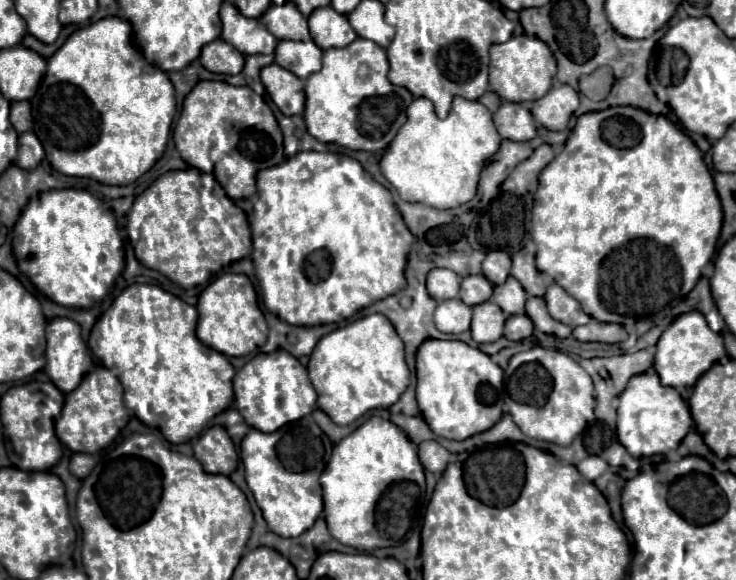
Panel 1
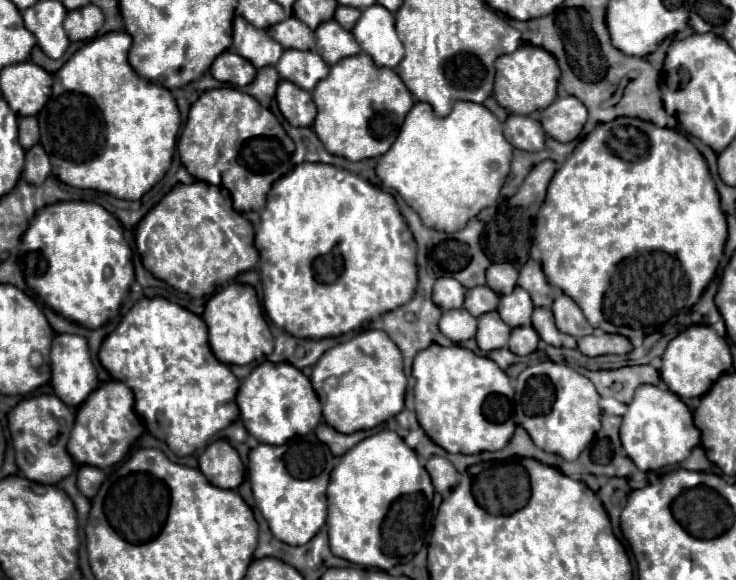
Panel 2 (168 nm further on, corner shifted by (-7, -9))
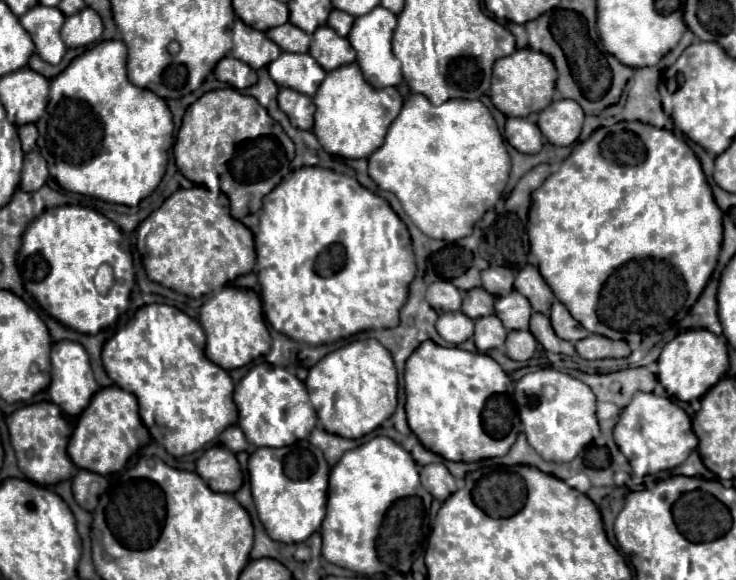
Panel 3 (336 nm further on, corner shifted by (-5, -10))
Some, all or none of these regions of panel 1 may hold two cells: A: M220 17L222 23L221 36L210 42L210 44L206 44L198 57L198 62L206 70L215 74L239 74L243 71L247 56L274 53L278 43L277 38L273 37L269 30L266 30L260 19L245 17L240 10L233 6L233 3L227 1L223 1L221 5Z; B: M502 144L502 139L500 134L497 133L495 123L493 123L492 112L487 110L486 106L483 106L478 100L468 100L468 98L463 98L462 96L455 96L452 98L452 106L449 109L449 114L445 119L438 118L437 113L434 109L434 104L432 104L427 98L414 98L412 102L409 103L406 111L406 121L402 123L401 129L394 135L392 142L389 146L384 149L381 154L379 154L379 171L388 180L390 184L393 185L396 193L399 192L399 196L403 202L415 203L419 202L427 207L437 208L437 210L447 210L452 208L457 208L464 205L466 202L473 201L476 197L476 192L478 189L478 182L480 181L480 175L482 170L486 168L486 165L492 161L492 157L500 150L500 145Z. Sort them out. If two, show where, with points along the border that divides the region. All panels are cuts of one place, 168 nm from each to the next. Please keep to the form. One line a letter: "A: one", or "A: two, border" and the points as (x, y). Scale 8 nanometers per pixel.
A: two, border (220, 36), (233, 46), (246, 56)
B: one

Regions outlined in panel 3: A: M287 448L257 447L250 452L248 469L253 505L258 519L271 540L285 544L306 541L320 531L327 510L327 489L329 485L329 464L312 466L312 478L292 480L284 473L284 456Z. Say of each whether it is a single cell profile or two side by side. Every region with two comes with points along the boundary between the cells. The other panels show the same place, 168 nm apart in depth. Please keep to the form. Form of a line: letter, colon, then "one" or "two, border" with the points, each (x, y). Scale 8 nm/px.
A: one

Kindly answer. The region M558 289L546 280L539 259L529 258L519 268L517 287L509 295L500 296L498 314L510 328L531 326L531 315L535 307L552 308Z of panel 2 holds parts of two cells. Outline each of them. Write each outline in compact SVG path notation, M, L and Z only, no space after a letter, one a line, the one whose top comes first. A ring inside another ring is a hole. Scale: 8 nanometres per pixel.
M529 258L519 268L517 286L531 295L535 307L552 308L558 289L546 280L539 259Z
M517 286L509 295L500 296L498 314L510 328L531 326L531 315L535 305L531 295L524 288Z

